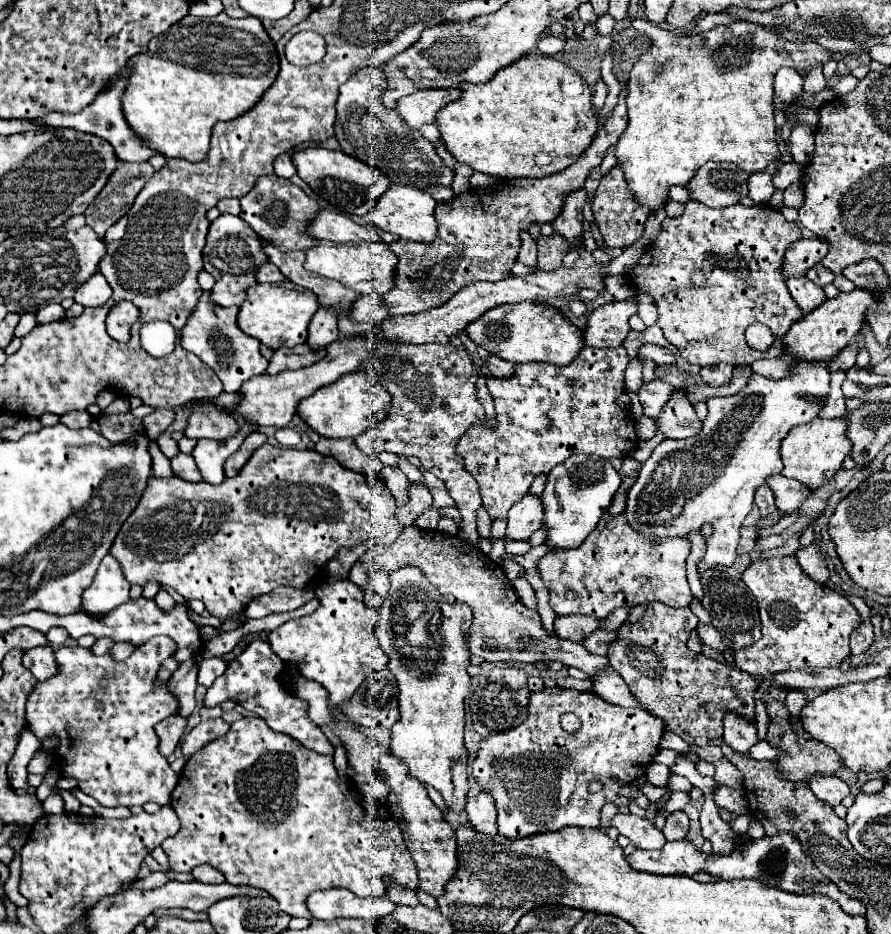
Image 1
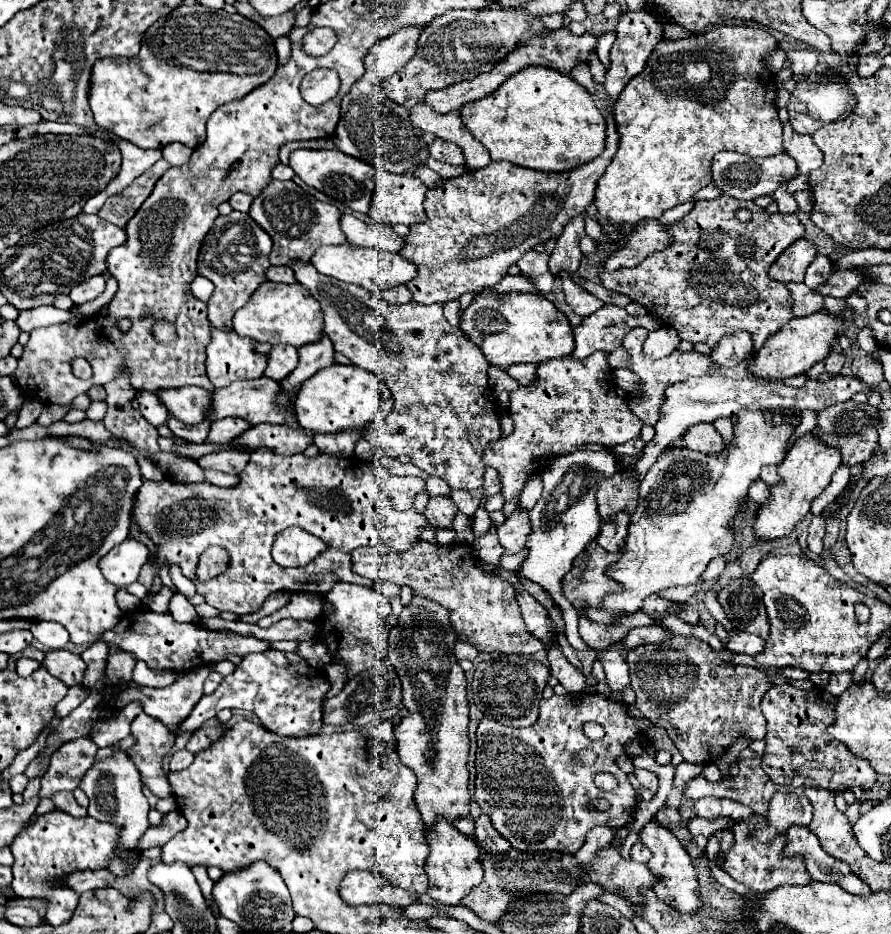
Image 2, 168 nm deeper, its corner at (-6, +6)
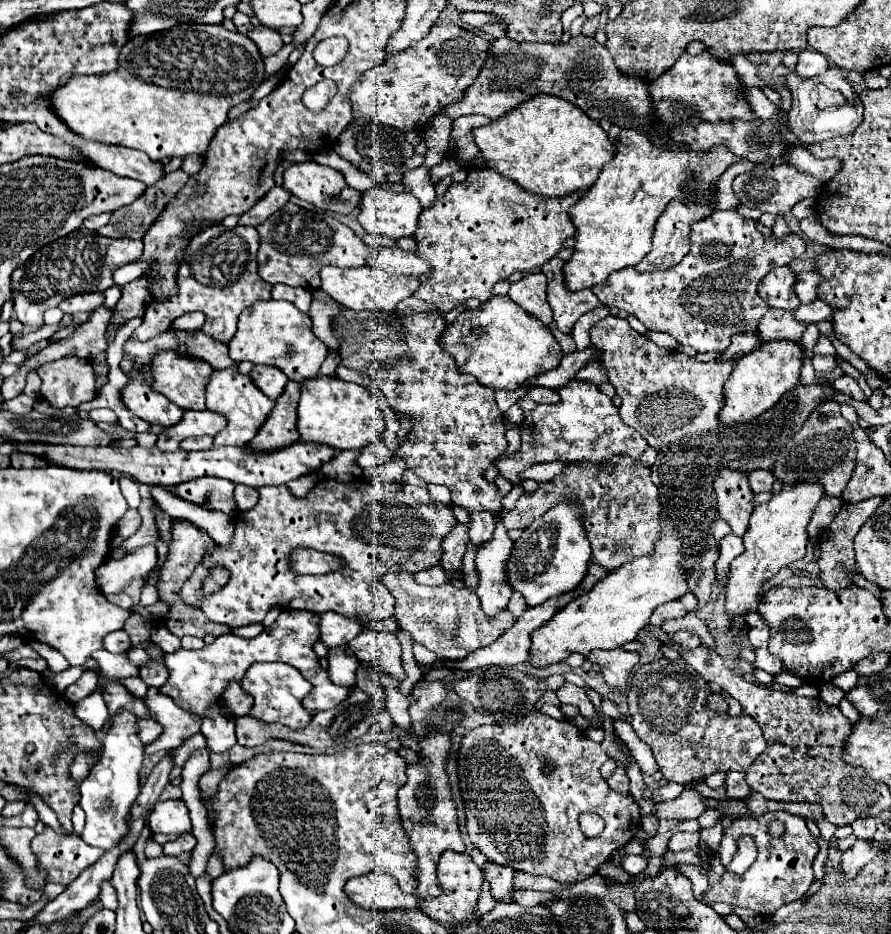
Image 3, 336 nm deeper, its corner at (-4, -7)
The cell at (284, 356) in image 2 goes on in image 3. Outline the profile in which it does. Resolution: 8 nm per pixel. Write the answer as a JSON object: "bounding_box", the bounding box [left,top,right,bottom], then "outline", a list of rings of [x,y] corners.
{"bounding_box":[249,365,289,401],"outline":[[[255,365],[249,375],[255,381],[255,385],[273,401],[283,393],[285,383],[289,381],[279,369],[273,369],[271,365]]]}

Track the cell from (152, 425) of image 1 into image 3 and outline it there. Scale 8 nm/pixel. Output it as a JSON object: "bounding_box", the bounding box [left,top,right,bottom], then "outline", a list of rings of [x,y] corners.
{"bounding_box":[179,437,213,451],"outline":[[[191,437],[181,441],[179,445],[183,451],[201,451],[201,449],[211,449],[213,447],[213,437]]]}

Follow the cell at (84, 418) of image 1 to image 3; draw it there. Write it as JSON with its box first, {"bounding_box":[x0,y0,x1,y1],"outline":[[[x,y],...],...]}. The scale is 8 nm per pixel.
{"bounding_box":[89,409,117,423],"outline":[[[93,409],[89,413],[89,419],[95,423],[117,423],[117,415],[111,409]]]}

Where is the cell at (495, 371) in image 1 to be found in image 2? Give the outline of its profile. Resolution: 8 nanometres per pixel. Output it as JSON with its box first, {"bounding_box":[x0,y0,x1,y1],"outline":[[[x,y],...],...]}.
{"bounding_box":[507,364,537,386],"outline":[[[513,364],[507,374],[513,376],[521,386],[527,386],[537,380],[537,364]]]}

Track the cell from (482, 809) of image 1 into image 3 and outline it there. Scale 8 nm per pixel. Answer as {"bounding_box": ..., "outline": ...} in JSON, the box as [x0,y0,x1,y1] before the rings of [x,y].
{"bounding_box":[483,861,515,897],"outline":[[[487,861],[483,865],[483,873],[485,879],[491,885],[491,895],[493,897],[509,897],[509,893],[513,891],[513,875],[515,871],[505,867],[505,865],[493,865],[493,861]]]}

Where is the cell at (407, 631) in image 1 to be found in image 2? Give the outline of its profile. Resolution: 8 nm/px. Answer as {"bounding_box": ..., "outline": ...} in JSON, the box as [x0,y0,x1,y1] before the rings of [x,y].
{"bounding_box":[387,596,469,830],"outline":[[[417,596],[403,608],[399,626],[389,632],[387,658],[401,678],[403,704],[409,710],[409,716],[395,724],[397,752],[401,762],[417,776],[413,800],[429,830],[435,826],[437,818],[453,824],[457,818],[469,816],[469,706],[465,696],[465,674],[459,660],[453,656],[455,636],[447,620],[447,610],[429,600],[419,600]]]}

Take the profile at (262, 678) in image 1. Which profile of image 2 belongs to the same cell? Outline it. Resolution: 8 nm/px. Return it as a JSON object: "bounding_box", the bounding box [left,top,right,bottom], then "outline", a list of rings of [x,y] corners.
{"bounding_box":[171,650,329,736],"outline":[[[267,650],[263,654],[247,654],[237,670],[223,678],[219,688],[211,696],[203,696],[191,714],[171,732],[173,736],[193,734],[209,718],[223,708],[239,708],[253,712],[261,724],[281,736],[311,736],[317,734],[323,726],[321,722],[321,702],[329,692],[327,678],[313,666],[309,666],[299,654],[283,654],[279,650]]]}

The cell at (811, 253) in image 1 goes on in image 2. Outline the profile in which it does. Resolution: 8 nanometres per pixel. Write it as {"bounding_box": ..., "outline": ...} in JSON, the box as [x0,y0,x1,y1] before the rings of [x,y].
{"bounding_box":[767,240,817,284],"outline":[[[797,240],[795,244],[791,244],[791,248],[787,248],[787,252],[783,252],[767,270],[767,274],[781,282],[781,284],[789,284],[789,282],[803,282],[805,278],[805,270],[809,268],[811,260],[817,256],[817,248],[809,242],[809,240]]]}

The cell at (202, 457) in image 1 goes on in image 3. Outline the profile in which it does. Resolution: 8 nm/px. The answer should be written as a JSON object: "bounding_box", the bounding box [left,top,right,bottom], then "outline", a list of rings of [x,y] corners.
{"bounding_box":[205,363,275,447],"outline":[[[237,363],[227,369],[213,371],[211,381],[207,383],[205,391],[207,391],[207,409],[225,413],[229,419],[229,425],[221,433],[215,435],[213,447],[247,445],[257,435],[257,431],[263,425],[263,421],[267,419],[269,411],[275,407],[275,401],[265,397],[265,393],[261,393],[261,389],[257,389],[257,385],[253,385],[253,379],[249,375],[239,373]]]}

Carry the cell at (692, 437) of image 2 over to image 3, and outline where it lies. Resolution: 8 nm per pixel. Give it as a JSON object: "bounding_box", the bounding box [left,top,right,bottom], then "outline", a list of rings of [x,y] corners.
{"bounding_box":[713,469,753,537],"outline":[[[721,469],[713,477],[713,489],[719,517],[741,537],[747,531],[749,515],[753,513],[753,491],[749,489],[747,475],[735,469]]]}

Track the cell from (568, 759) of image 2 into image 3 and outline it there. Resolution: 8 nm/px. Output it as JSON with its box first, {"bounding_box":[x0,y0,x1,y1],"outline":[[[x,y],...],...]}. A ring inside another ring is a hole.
{"bounding_box":[459,709,641,881],"outline":[[[537,709],[517,723],[481,725],[469,731],[461,741],[459,775],[461,789],[465,785],[467,831],[473,845],[487,859],[523,873],[549,875],[557,881],[583,881],[593,875],[597,865],[641,831],[641,813],[635,799],[629,793],[615,793],[601,777],[599,767],[605,761],[607,753],[601,745],[589,741],[575,723],[553,719]],[[545,765],[553,765],[553,773],[545,773]],[[585,811],[597,813],[605,821],[605,831],[595,839],[587,839],[579,831],[579,815]]]}

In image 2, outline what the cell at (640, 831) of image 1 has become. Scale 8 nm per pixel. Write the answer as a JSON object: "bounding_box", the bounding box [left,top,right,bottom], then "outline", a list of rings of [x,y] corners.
{"bounding_box":[639,820,703,914],"outline":[[[655,820],[647,822],[639,834],[641,834],[641,842],[653,852],[653,858],[647,862],[647,868],[651,870],[651,874],[659,878],[653,888],[657,898],[683,914],[693,914],[701,910],[703,902],[701,902],[701,892],[699,892],[699,878],[695,874],[695,868],[687,850],[681,846],[677,836]]]}

